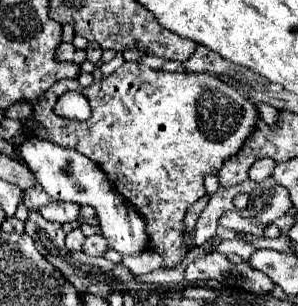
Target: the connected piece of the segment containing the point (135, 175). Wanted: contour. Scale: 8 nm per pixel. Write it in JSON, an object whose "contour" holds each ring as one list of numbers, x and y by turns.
{"contour":[[124,62,124,66,120,66,112,76,100,82,92,82,84,90,76,80,74,86,88,98,92,116,80,122,80,120,66,120,54,114,52,108,56,100,62,96,62,90,68,90,68,80,56,82,50,90,46,90,46,94,42,94,38,106,34,106,32,118,40,124,40,132,36,132,36,136,78,150,80,154,94,160,114,182,116,190,128,202,132,202,134,208,142,214,146,222,146,232,150,236,148,250,162,254,166,268,176,266,186,256,184,230,182,230,182,220,186,216,186,210,206,194,204,176,218,174,222,162,226,162,226,158,232,158,234,154,238,154,238,150,242,150,246,138,254,132,254,126,260,122,256,106,248,98,244,98,236,88,220,82,212,74,194,74,194,72,178,74,178,72,152,70,142,62]]}

